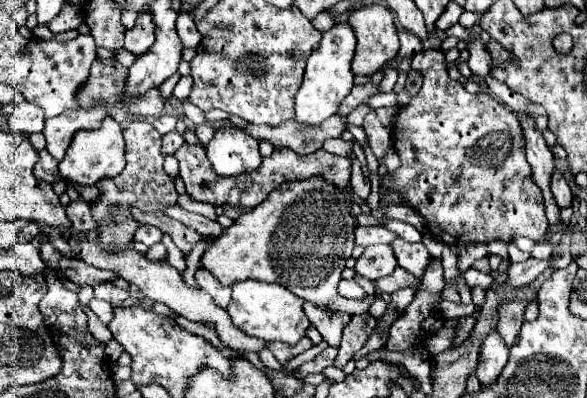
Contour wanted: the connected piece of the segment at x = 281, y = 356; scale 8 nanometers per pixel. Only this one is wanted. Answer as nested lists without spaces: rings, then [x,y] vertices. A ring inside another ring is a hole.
[[[308,337],[300,339],[296,345],[286,345],[286,343],[280,343],[280,341],[268,343],[268,349],[274,353],[274,357],[278,359],[278,363],[280,363],[280,365],[288,363],[292,357],[300,355],[302,351],[306,351],[306,349],[310,349],[310,347],[312,347],[312,341],[310,341]]]

